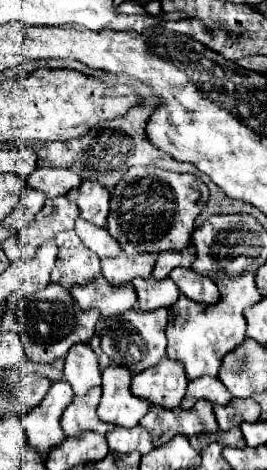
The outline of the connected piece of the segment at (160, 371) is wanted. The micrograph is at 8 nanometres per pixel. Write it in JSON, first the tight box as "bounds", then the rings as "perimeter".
{"bounds":[130,357,186,409],"perimeter":[[[164,357],[158,365],[144,369],[132,377],[130,391],[136,397],[148,399],[152,405],[162,405],[166,409],[180,407],[186,393],[186,371],[180,361]]]}

